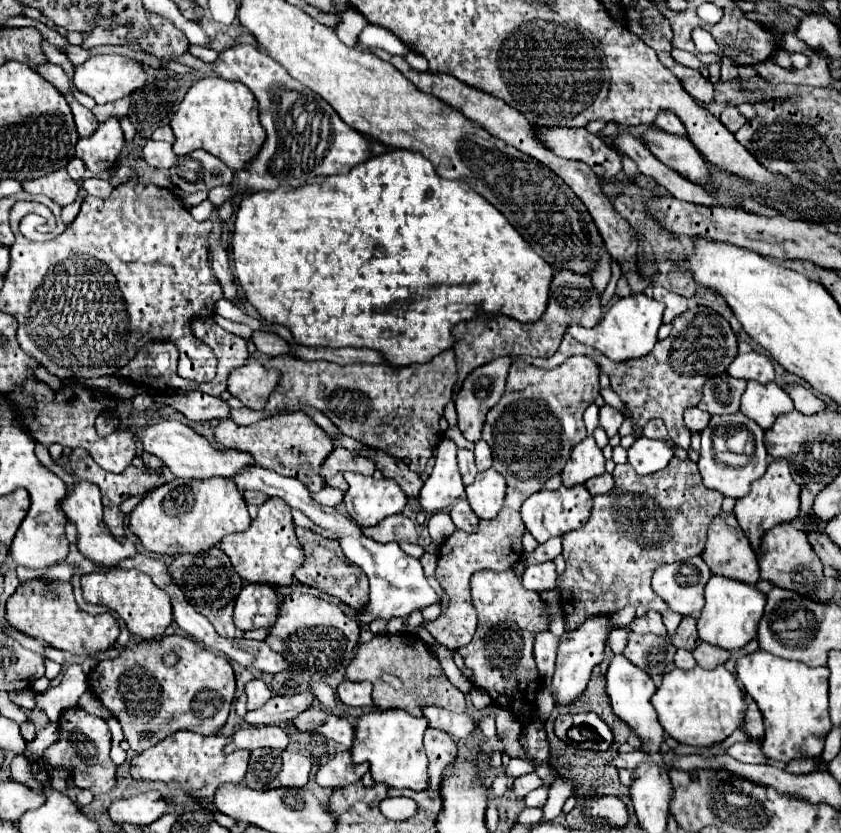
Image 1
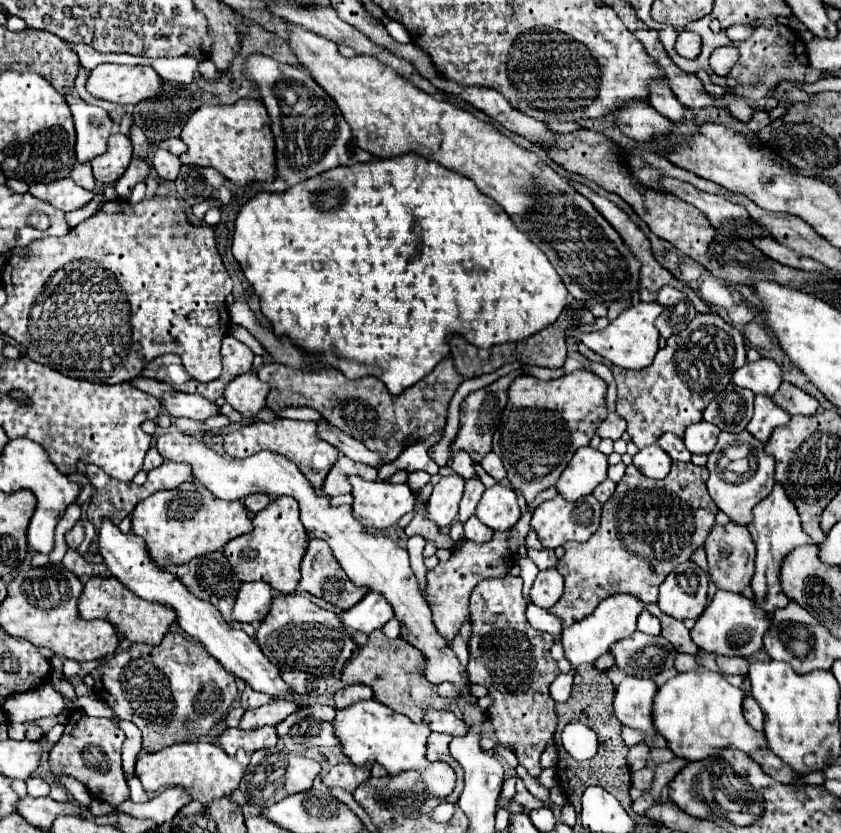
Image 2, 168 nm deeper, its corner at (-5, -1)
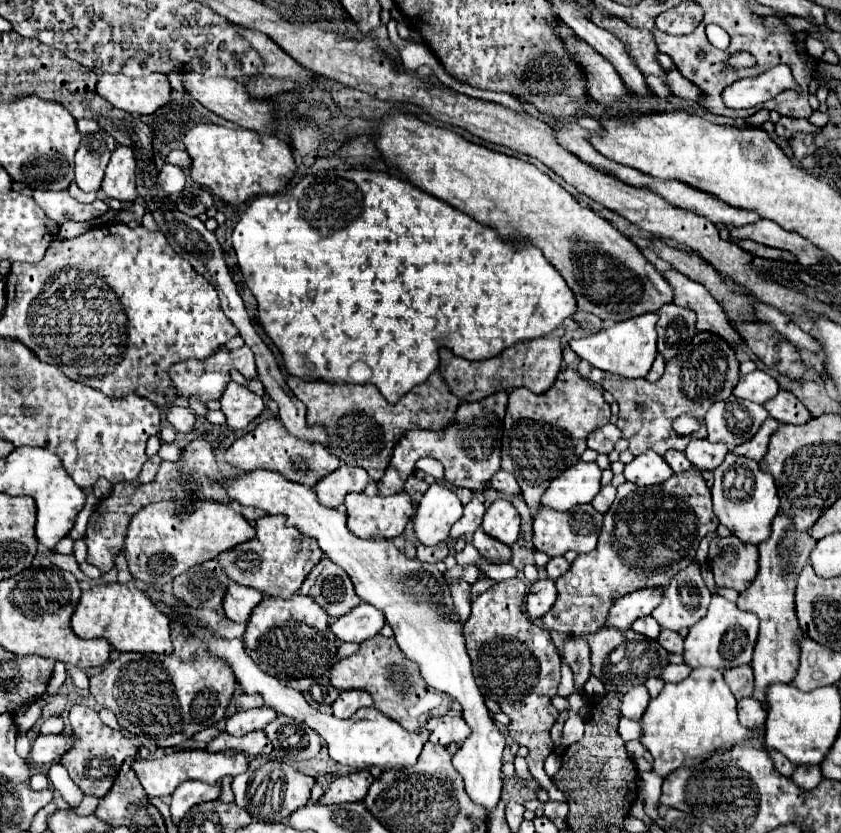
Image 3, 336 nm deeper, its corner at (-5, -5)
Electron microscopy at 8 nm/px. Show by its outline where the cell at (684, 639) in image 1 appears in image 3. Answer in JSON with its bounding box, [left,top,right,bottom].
[657,630,683,654]

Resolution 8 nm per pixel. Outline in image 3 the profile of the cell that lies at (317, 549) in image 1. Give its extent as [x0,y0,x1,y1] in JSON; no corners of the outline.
[301,558,361,618]

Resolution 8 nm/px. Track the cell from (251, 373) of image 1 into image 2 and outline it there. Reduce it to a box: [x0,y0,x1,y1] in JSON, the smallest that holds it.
[225,372,269,418]

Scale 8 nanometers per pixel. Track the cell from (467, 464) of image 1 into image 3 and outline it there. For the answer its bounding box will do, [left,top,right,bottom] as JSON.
[451,500,485,538]

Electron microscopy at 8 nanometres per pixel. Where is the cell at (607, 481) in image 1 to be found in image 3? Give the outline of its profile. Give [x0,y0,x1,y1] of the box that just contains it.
[593,484,615,514]

